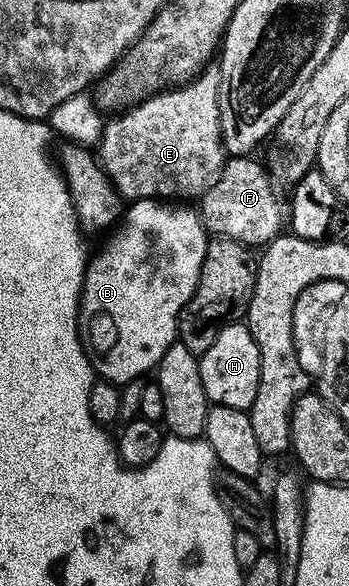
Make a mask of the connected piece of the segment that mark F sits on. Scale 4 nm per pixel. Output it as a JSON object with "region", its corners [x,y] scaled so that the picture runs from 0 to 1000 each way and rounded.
{"region":[[[711,263],[642,271],[639,288],[567,343],[570,370],[605,403],[668,406],[711,420],[762,420],[814,394],[814,336],[811,341],[799,336],[774,297],[728,273],[731,270],[728,265]]]}

